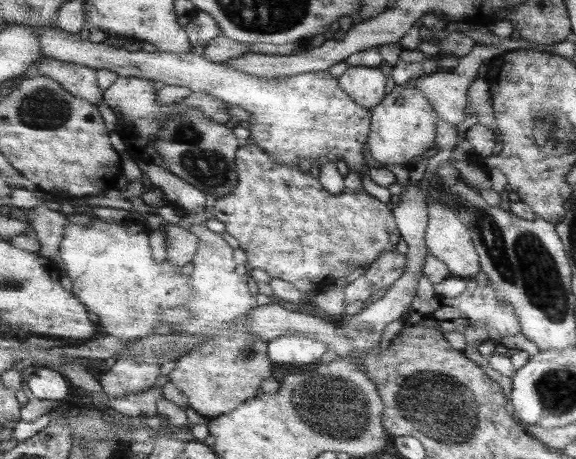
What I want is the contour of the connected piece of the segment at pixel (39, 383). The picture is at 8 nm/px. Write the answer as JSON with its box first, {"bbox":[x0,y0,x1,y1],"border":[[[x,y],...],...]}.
{"bbox":[27,368,69,402],"border":[[[39,368],[37,374],[31,376],[27,388],[41,400],[59,402],[69,394],[69,380],[51,368]]]}

